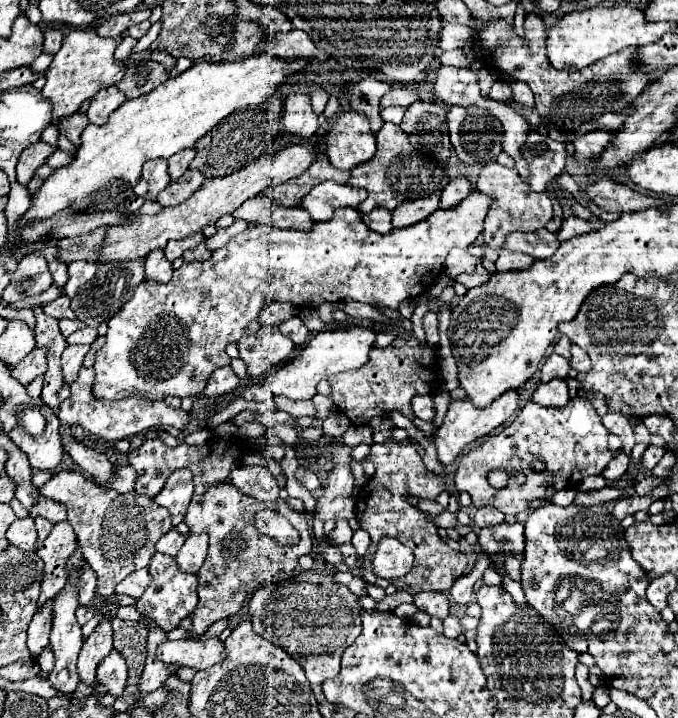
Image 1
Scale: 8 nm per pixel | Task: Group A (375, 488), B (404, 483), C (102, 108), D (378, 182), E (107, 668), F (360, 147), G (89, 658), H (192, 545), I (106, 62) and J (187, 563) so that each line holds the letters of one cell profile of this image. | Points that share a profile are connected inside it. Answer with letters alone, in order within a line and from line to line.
A B
C
D
E
F
G
H J
I

